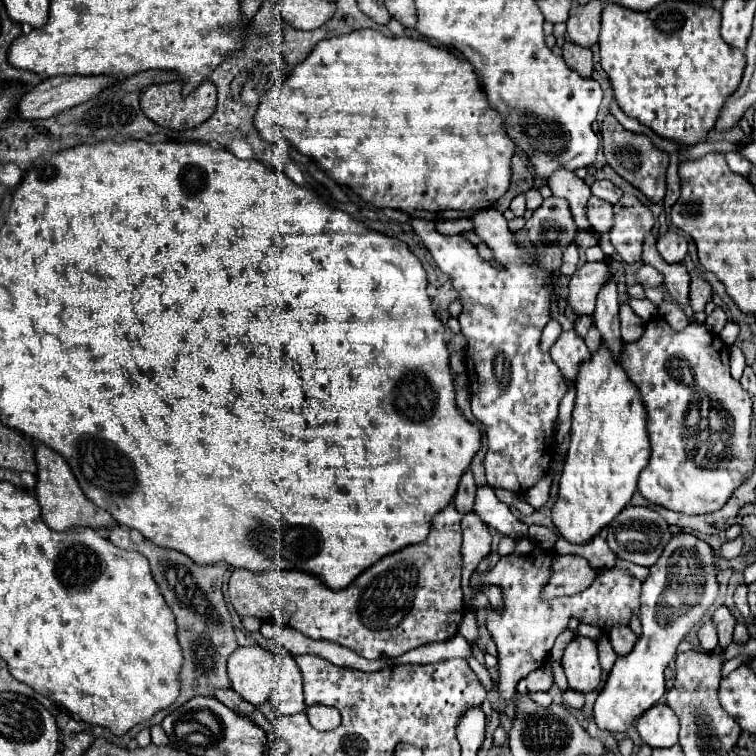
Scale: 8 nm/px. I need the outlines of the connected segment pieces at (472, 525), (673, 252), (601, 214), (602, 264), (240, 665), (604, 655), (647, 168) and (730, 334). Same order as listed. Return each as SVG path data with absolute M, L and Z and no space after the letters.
M472 511L462 517L462 533L464 533L464 543L461 546L462 553L462 591L464 595L465 613L469 611L471 605L470 575L476 571L478 563L490 553L492 537L488 527L480 521L480 517Z
M672 231L658 237L656 247L658 247L658 251L660 251L660 255L662 255L662 259L666 263L682 263L686 253L688 253L686 239L682 235L678 235L678 233L672 233Z
M590 197L590 203L588 203L588 221L590 221L590 227L594 227L594 231L598 231L598 233L610 231L614 227L612 205L606 203L604 199Z
M594 261L594 263L584 263L570 279L570 295L568 303L576 309L578 315L592 315L596 297L600 289L608 283L610 279L610 269L606 261Z
M258 645L238 647L228 659L232 689L254 707L260 707L270 697L278 671L280 661Z
M600 639L598 641L598 649L600 649L600 665L602 665L602 669L608 673L610 669L612 669L612 665L614 665L614 661L616 661L616 653L614 653L614 649L610 647L610 641L608 639Z
M606 115L602 121L602 149L606 155L608 165L624 177L630 185L640 189L652 203L658 203L664 199L666 193L666 167L668 167L668 153L658 149L646 135L626 131L612 115Z
M728 321L726 327L720 331L720 339L722 339L726 345L734 345L736 337L738 337L738 327L736 327L736 323Z

